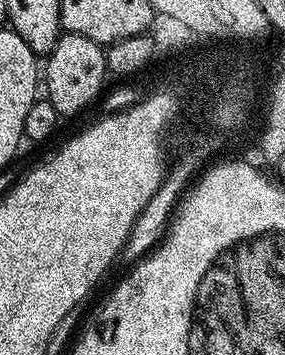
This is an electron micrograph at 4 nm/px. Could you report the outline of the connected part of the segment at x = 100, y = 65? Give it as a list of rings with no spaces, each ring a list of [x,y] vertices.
[[[66,32],[58,37],[56,46],[44,60],[44,96],[56,106],[59,117],[74,116],[82,112],[94,99],[103,95],[108,73],[103,45],[92,42],[80,34]]]

